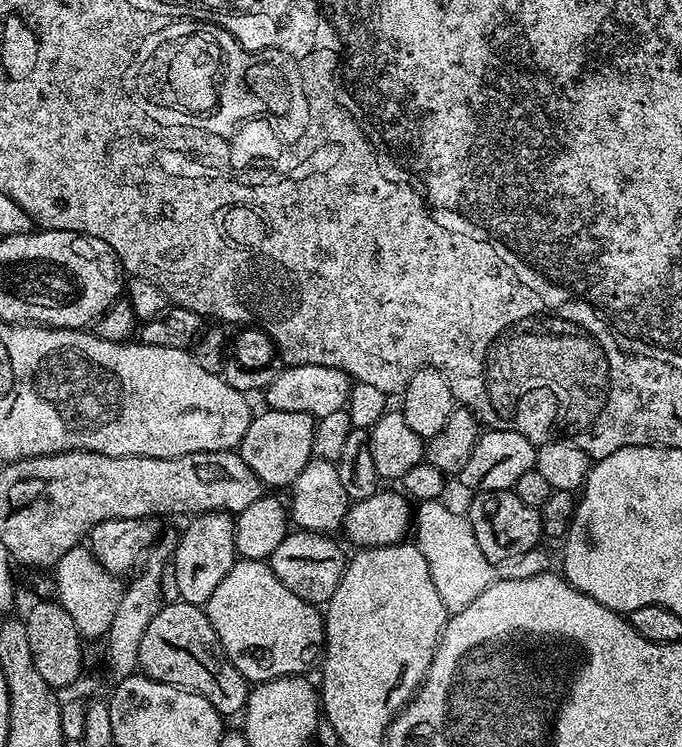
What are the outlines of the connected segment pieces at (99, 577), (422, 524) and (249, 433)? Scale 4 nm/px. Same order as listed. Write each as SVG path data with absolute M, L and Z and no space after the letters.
M81 546L71 548L54 565L54 592L58 595L58 601L61 606L74 618L74 624L84 638L89 636L98 636L104 638L112 621L114 621L115 612L118 610L120 597L122 593L122 581L119 575L109 572L95 559L87 547Z
M425 500L414 512L414 536L415 532L416 549L422 554L422 558L426 558L426 566L430 566L430 578L434 578L434 586L438 586L438 595L448 607L449 613L460 612L466 606L470 606L470 602L474 602L474 598L478 598L482 590L489 588L498 579L497 565L489 562L486 554L482 554L467 515L460 513L459 516L458 513L451 512L440 500Z
M268 408L253 415L250 426L242 438L238 449L241 458L258 474L258 478L269 489L287 489L302 474L302 466L314 459L314 430L317 417L310 414L298 414L294 410L274 410Z

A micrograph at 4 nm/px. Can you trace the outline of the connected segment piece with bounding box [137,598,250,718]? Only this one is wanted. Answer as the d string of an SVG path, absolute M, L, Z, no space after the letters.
M179 598L173 600L173 604L164 602L146 626L141 645L138 646L139 671L152 680L202 694L208 699L210 706L220 712L221 717L229 718L235 712L236 715L243 713L244 704L248 701L250 681L240 673L238 666L234 666L234 662L230 662L226 650L222 650L222 642L218 642L218 634L214 634L214 626L210 626L207 611L199 604L188 604Z

